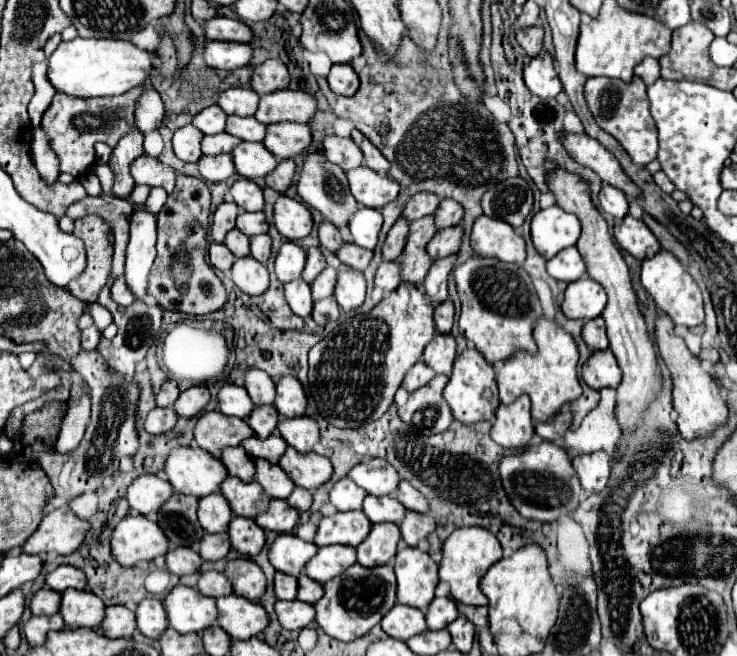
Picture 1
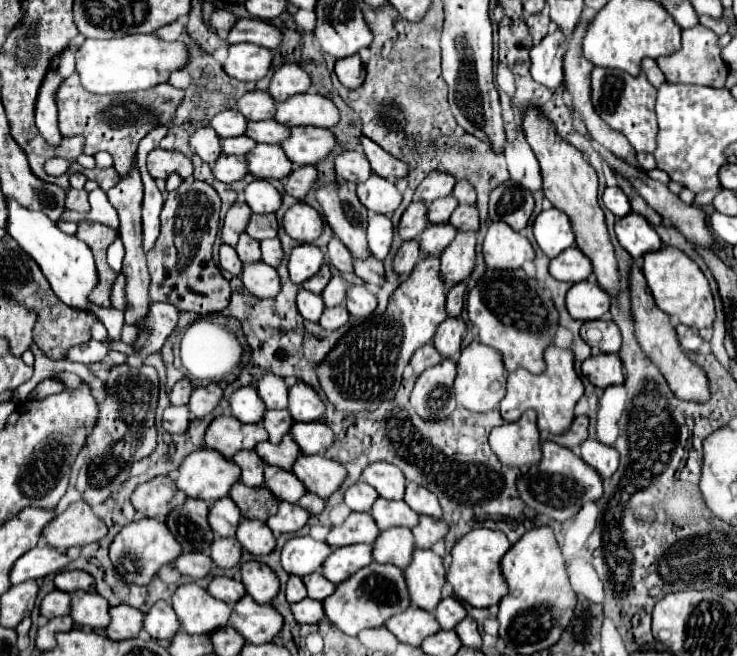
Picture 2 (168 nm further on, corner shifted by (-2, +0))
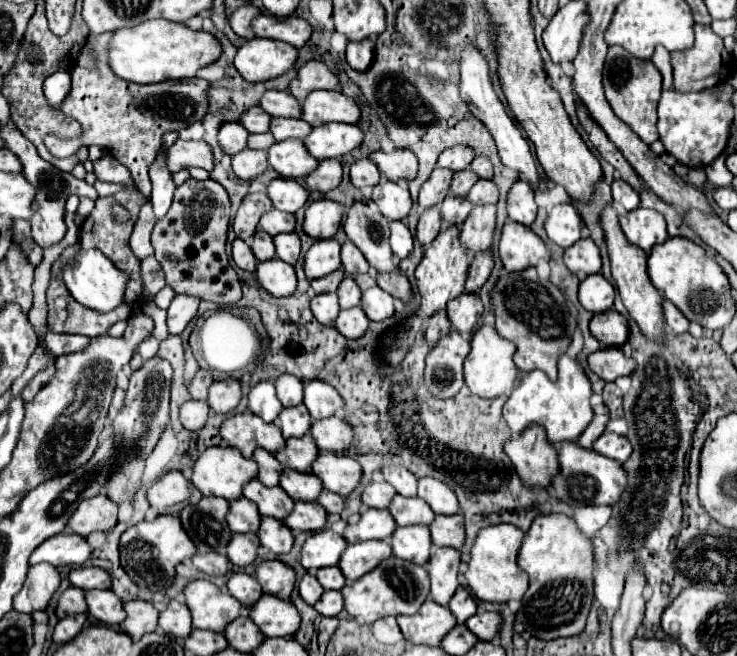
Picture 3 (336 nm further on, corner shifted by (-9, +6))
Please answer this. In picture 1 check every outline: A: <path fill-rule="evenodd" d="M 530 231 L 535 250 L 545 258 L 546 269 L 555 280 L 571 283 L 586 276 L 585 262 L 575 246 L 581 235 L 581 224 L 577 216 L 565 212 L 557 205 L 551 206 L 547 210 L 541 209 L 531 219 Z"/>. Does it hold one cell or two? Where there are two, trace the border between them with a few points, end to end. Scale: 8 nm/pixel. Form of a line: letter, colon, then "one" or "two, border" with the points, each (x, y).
A: two, border (574, 246), (562, 249), (546, 261)

